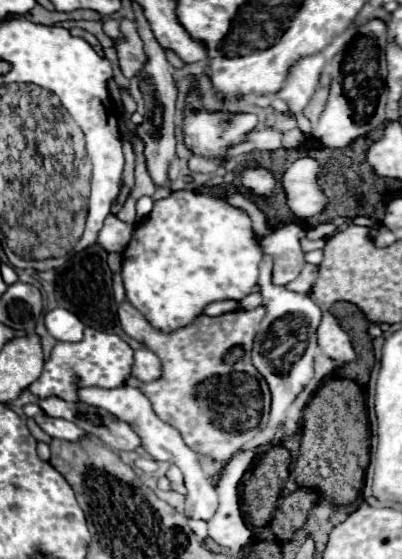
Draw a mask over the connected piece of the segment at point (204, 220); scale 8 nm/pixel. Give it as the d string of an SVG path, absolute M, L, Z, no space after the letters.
M181 189L155 201L153 211L137 221L133 237L123 251L121 277L127 301L137 311L143 313L143 307L157 307L157 323L193 323L193 319L201 313L199 307L207 307L209 303L223 299L241 301L249 295L257 285L257 265L261 257L261 245L251 229L251 219L243 209L209 193Z

